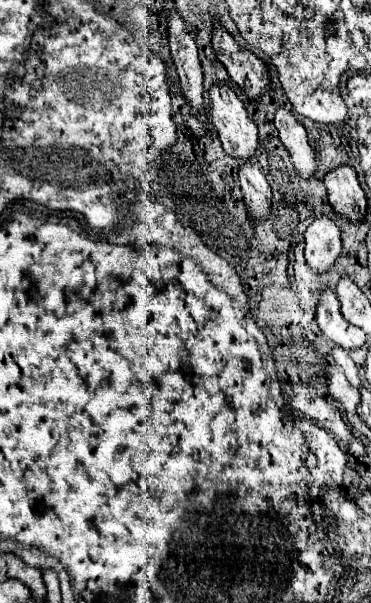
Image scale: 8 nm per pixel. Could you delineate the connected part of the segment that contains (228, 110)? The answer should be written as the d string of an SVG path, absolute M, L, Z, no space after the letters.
M226 84L210 88L210 118L228 156L248 162L258 148L258 130L240 98Z

